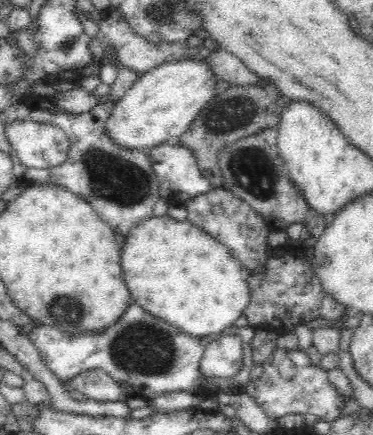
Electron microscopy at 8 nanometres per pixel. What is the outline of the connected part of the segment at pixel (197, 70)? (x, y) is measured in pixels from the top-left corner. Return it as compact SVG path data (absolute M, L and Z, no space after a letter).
M205 53L191 59L179 59L177 62L159 64L140 75L139 80L113 103L109 118L105 122L105 133L119 148L152 149L155 145L177 141L188 130L193 120L199 116L203 106L215 96L218 79L215 78L209 63L205 61Z

